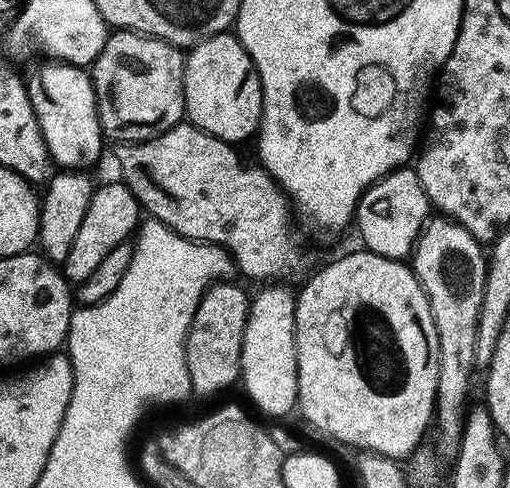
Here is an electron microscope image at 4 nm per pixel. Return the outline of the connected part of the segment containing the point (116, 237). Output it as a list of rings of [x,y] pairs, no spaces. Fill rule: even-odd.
[[[122,180],[107,182],[104,186],[94,187],[89,208],[85,208],[85,220],[81,220],[81,228],[77,236],[73,236],[73,245],[69,248],[69,256],[61,264],[64,278],[72,284],[83,282],[93,274],[94,269],[105,260],[105,255],[113,252],[117,244],[128,241],[136,233],[140,225],[141,207],[133,192]]]

